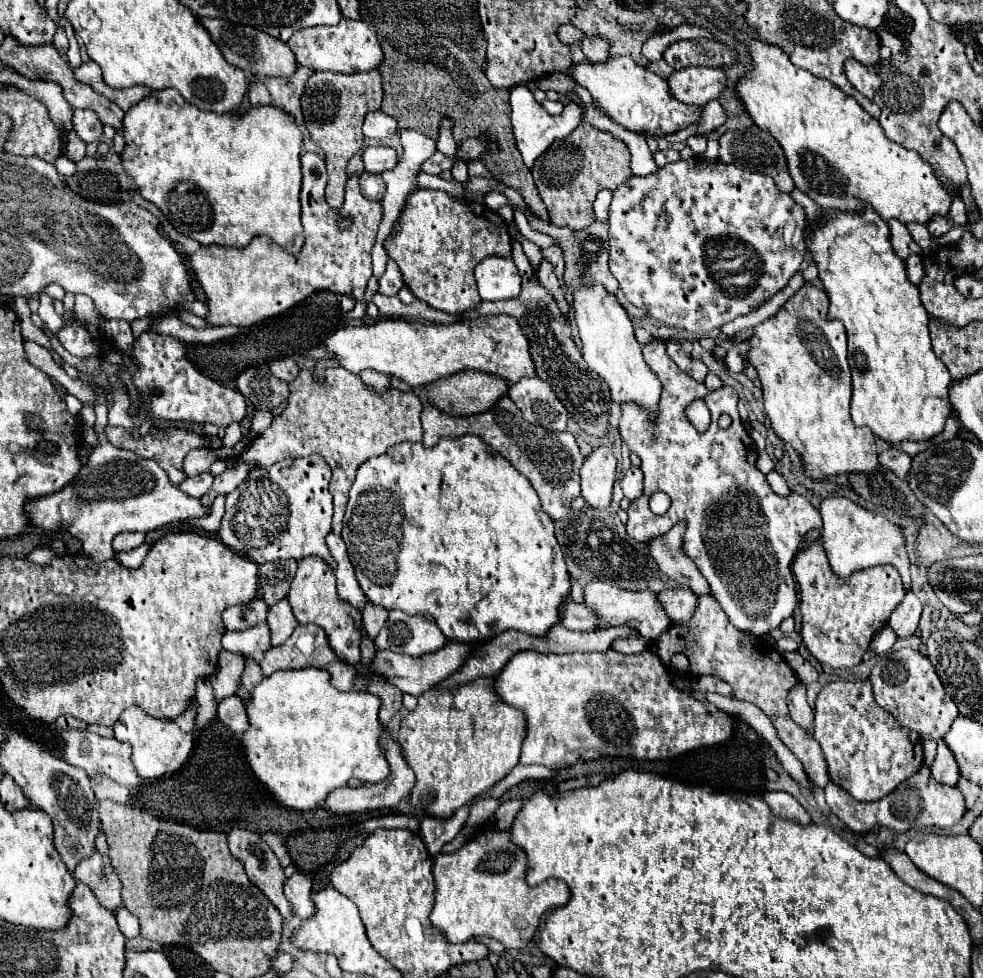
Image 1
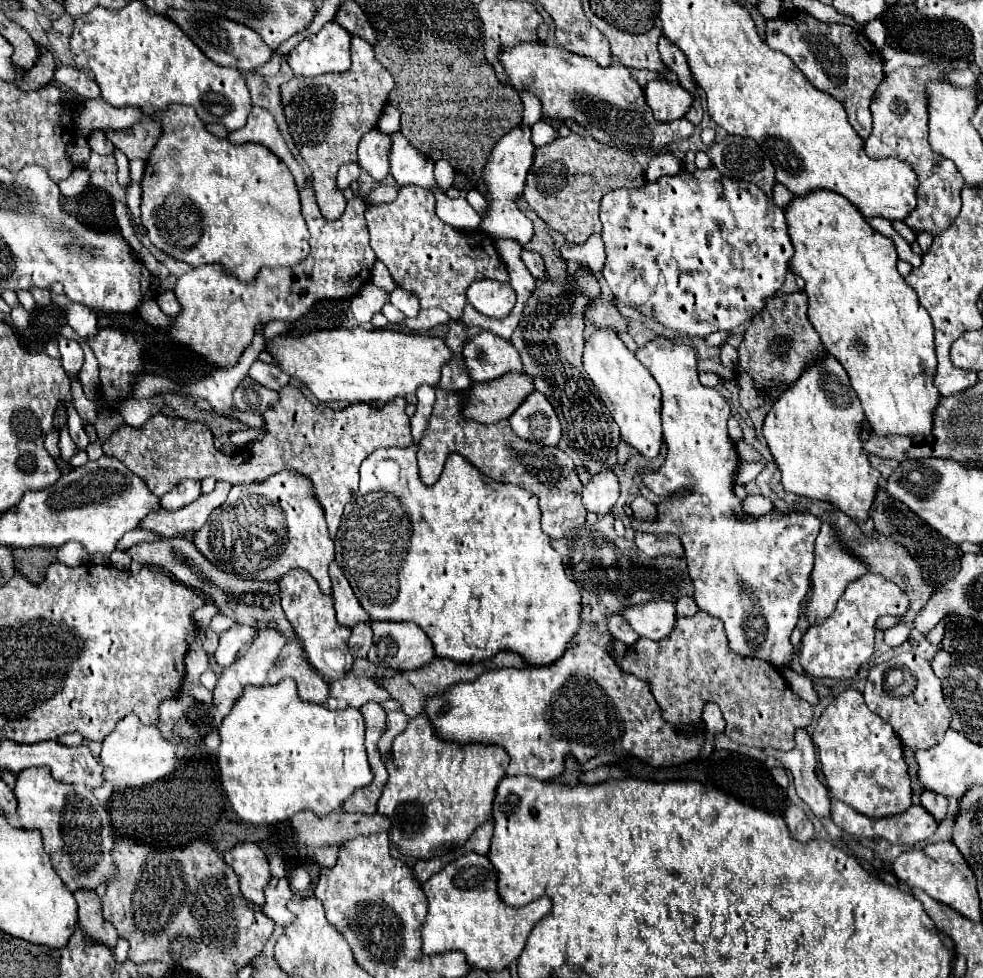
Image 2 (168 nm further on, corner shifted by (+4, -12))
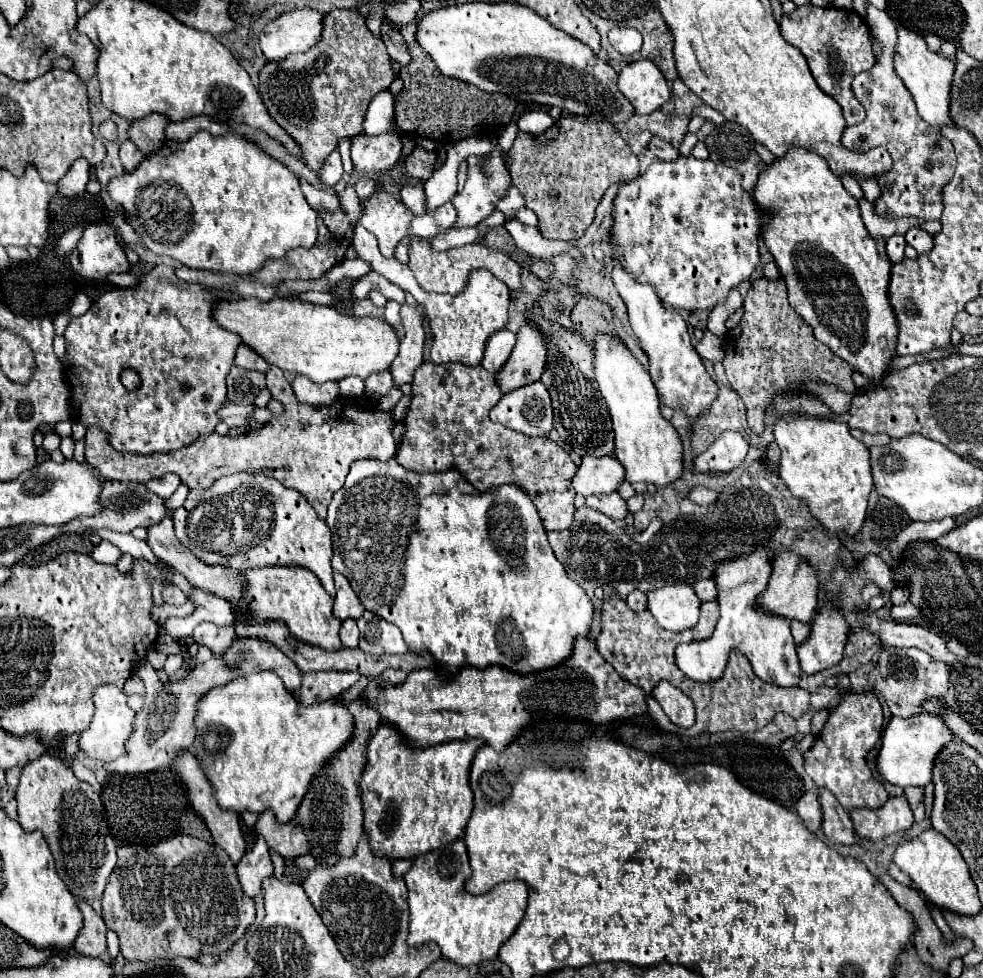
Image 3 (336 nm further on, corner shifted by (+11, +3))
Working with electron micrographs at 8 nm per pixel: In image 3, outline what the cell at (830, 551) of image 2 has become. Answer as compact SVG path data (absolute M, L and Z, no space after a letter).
M786 548L784 552L778 554L774 560L774 572L770 576L766 592L760 596L760 608L770 614L780 614L788 620L800 620L800 622L810 622L814 616L814 610L818 606L818 586L820 586L820 576L810 564L806 556L800 556L792 548Z

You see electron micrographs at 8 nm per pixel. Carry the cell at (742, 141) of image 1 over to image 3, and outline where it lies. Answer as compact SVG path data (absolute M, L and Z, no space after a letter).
M726 120L722 126L716 126L706 136L704 144L710 152L710 160L742 172L742 188L746 188L746 192L754 190L764 162L758 156L756 142L746 128Z

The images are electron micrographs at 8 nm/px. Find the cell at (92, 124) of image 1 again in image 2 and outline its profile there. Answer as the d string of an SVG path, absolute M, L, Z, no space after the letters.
M95 131L91 137L89 137L89 145L91 145L91 149L93 151L97 151L97 153L105 153L105 155L113 155L113 151L115 151L115 147L113 147L113 143L109 143L109 139L105 137L105 133L103 131Z

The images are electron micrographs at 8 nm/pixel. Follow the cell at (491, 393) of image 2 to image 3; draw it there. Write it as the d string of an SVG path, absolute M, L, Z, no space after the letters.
M522 324L510 358L496 374L496 386L502 394L508 394L516 388L532 384L534 380L540 380L544 360L546 346L542 344L542 336L538 336L538 330L534 326Z

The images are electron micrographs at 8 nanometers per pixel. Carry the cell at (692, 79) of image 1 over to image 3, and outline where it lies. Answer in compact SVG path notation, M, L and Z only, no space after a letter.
M650 60L626 64L618 76L618 88L636 104L638 114L650 114L670 98L670 86L664 74Z

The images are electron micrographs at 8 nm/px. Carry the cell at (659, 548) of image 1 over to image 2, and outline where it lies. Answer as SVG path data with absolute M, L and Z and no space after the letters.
M635 531L635 545L647 555L661 555L661 553L683 553L681 541L677 535L653 535Z

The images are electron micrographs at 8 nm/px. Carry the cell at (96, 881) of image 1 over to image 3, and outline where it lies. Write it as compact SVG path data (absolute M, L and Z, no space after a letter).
M76 898L76 904L84 916L84 926L74 940L74 950L82 956L100 956L106 952L106 924L102 916L86 902Z

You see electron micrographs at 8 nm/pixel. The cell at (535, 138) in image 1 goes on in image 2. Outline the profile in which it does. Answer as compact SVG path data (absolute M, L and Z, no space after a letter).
M519 125L511 133L507 133L491 151L489 163L485 165L485 171L483 171L485 189L489 195L487 213L481 217L481 225L479 225L479 229L487 233L491 239L511 237L511 239L517 239L521 245L525 245L533 237L531 221L517 207L517 197L523 193L525 175L533 163L533 153L535 153L535 147L531 143L531 129L525 125Z

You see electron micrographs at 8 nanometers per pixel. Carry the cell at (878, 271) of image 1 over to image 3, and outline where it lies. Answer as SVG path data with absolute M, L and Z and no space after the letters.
M802 148L790 150L784 160L774 160L772 166L764 166L754 186L754 200L758 200L762 208L774 212L772 222L762 234L788 286L790 306L806 320L822 344L826 344L838 358L846 360L854 372L860 372L870 378L872 384L880 386L882 380L894 372L890 364L898 356L898 320L888 296L892 262L886 254L886 240L868 234L858 202L844 190L840 180L834 180L826 160Z

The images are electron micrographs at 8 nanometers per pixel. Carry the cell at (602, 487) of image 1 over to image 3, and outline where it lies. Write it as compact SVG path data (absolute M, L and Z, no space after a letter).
M584 456L572 484L578 494L594 496L614 492L622 480L624 468L616 456Z

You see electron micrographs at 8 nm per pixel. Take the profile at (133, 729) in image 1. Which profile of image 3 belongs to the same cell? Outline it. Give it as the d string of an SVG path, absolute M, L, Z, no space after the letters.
M100 686L94 692L94 704L96 704L96 712L94 712L92 724L88 730L80 734L80 750L100 762L112 762L126 754L126 742L134 732L136 712L128 706L124 692L116 686Z

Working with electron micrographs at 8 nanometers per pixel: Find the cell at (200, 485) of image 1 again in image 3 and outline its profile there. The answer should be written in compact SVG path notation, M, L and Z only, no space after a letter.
M166 474L162 478L154 478L154 480L150 480L150 484L146 484L146 488L150 492L154 492L156 496L160 496L164 500L170 498L178 486L180 486L180 478L176 474Z

